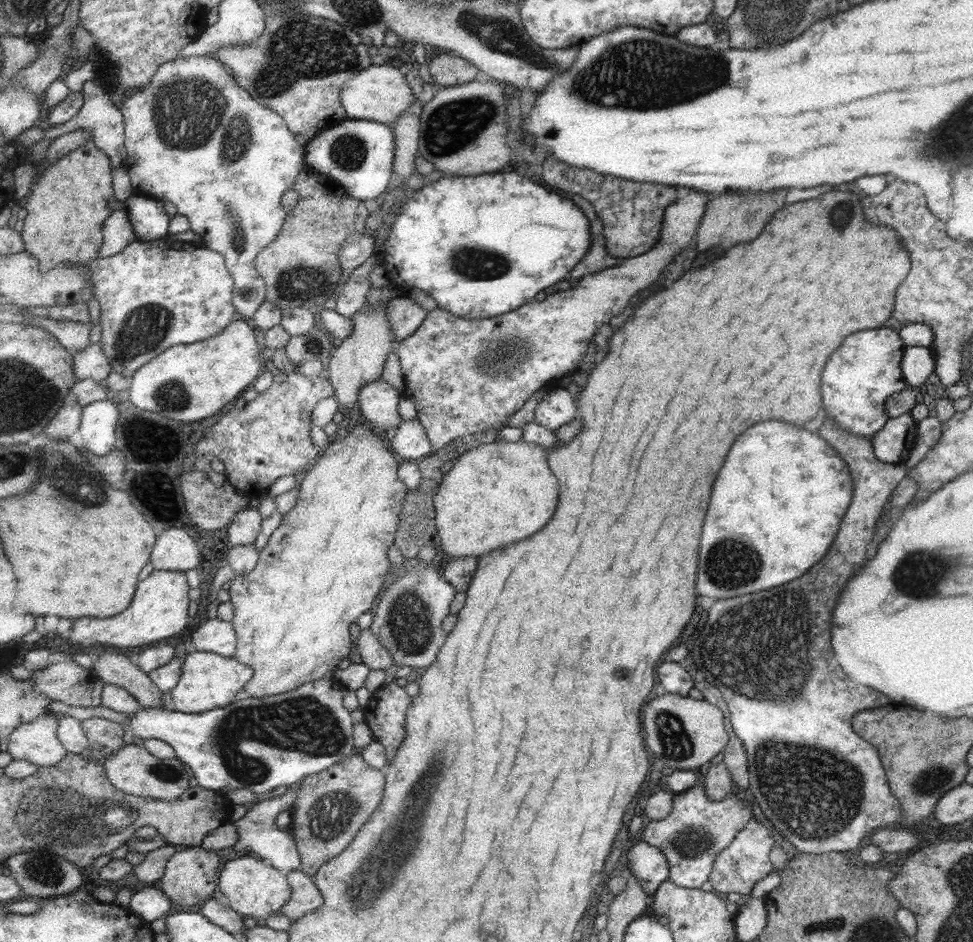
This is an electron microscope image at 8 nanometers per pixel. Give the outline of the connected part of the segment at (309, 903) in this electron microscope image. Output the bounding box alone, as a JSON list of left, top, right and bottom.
[280,869,324,921]

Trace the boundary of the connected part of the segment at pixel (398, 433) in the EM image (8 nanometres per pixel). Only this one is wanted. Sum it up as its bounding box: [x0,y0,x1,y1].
[390,418,433,461]

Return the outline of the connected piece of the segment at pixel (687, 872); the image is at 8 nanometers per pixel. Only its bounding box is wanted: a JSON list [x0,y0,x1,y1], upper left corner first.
[642,778,750,889]

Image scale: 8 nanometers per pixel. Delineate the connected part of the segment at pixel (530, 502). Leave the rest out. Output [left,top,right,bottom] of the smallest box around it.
[432,438,558,559]

